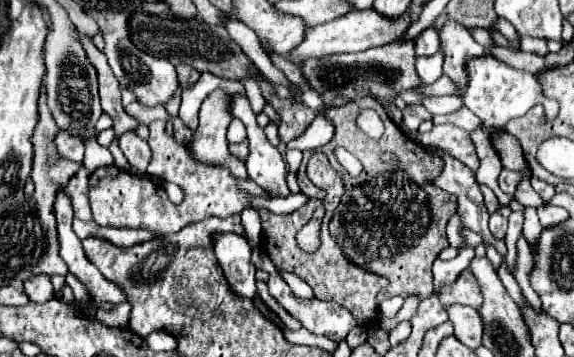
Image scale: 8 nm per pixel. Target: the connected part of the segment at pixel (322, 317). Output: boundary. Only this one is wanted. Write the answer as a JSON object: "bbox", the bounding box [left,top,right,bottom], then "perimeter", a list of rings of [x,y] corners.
{"bbox":[251,244,359,341],"perimeter":[[[262,244],[252,251],[251,261],[253,261],[253,265],[255,265],[256,269],[263,269],[269,273],[269,281],[267,281],[269,293],[271,293],[293,317],[297,317],[297,319],[303,323],[303,327],[309,329],[311,333],[315,333],[315,335],[325,335],[325,337],[335,339],[335,341],[343,341],[345,335],[347,335],[355,325],[359,325],[347,309],[341,309],[341,307],[335,305],[335,303],[325,303],[325,301],[319,301],[319,299],[313,299],[313,301],[309,301],[309,303],[303,303],[301,299],[297,299],[297,297],[293,295],[291,287],[287,285],[287,281],[285,281],[285,279],[281,277],[281,273],[277,271],[277,267],[274,266],[268,255],[265,252],[263,253]]]}

